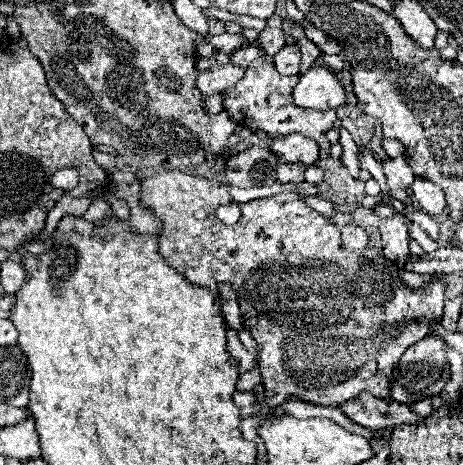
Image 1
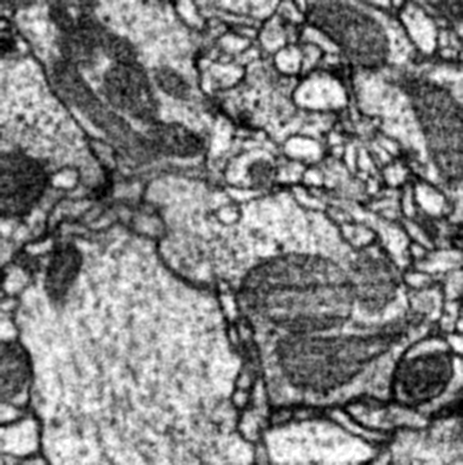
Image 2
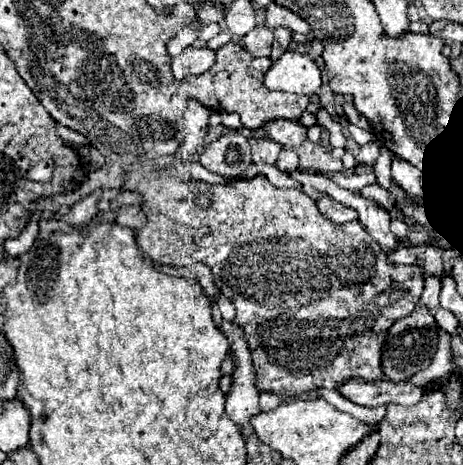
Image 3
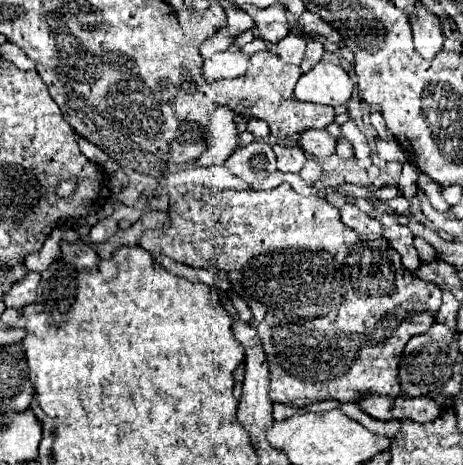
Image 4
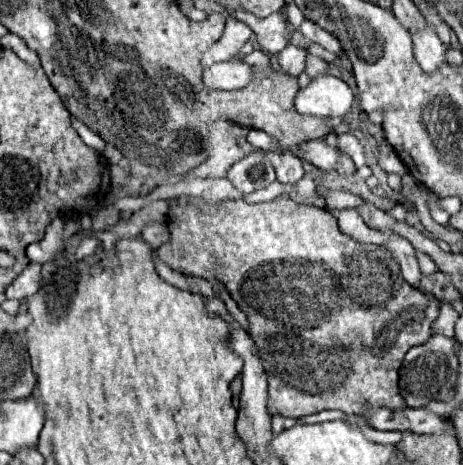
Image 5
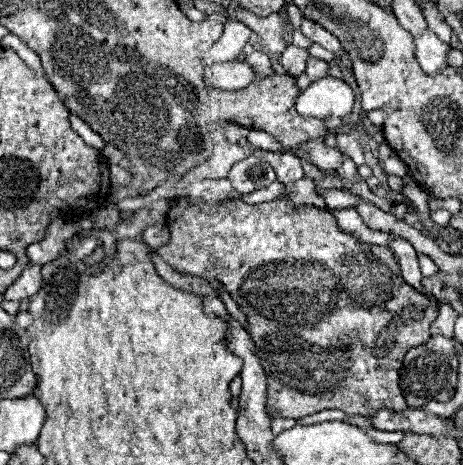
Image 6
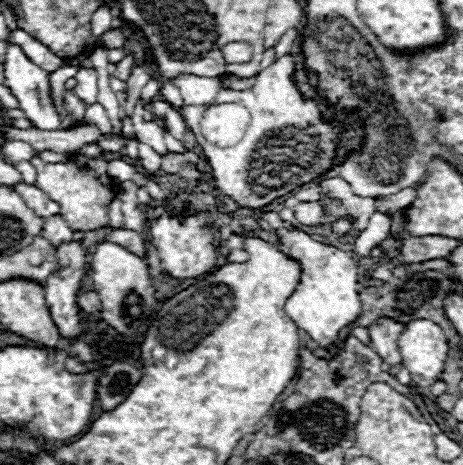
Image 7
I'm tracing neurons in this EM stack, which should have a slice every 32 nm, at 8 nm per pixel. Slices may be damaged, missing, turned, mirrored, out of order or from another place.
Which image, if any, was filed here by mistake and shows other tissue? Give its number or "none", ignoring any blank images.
7

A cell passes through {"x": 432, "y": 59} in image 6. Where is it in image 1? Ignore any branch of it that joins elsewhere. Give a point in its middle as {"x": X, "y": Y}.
{"x": 410, "y": 13}

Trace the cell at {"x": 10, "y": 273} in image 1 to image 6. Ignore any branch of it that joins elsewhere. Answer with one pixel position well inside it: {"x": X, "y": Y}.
{"x": 30, "y": 282}

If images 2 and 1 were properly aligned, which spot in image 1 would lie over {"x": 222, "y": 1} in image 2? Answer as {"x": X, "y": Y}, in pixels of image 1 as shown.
{"x": 222, "y": 1}

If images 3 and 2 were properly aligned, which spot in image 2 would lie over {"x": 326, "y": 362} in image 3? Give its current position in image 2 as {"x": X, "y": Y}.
{"x": 340, "y": 383}

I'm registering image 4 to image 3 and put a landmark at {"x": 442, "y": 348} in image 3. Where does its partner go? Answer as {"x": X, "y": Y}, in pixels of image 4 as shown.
{"x": 458, "y": 365}

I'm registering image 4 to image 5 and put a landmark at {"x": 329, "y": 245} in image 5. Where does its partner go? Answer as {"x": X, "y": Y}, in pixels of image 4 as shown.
{"x": 330, "y": 235}

